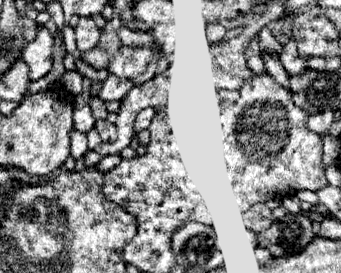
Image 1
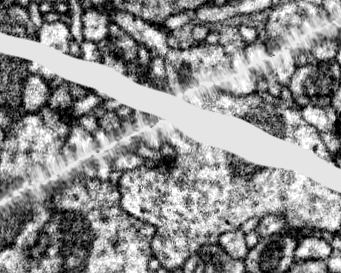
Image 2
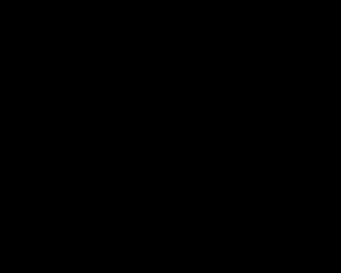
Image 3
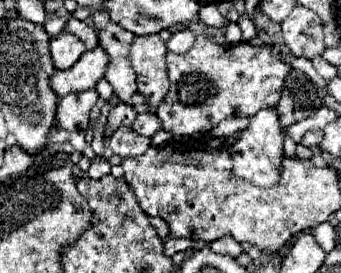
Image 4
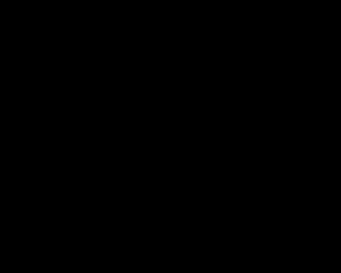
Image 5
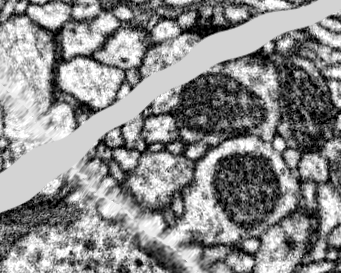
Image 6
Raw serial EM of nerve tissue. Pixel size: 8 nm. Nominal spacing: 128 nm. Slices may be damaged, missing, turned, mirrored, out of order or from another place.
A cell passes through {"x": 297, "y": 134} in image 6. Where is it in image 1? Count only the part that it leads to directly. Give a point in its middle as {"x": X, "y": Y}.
{"x": 315, "y": 91}

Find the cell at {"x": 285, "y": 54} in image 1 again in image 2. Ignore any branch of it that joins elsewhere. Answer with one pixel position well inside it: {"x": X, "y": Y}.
{"x": 283, "y": 64}

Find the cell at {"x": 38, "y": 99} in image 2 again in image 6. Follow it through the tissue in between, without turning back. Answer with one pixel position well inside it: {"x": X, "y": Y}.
{"x": 126, "y": 50}

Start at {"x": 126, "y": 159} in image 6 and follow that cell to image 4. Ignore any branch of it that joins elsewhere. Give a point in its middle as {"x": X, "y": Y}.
{"x": 127, "y": 143}

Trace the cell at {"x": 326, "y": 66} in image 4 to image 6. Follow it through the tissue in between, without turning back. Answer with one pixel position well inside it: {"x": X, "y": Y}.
{"x": 339, "y": 93}

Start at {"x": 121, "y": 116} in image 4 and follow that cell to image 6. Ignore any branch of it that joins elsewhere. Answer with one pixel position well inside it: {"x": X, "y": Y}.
{"x": 114, "y": 135}

